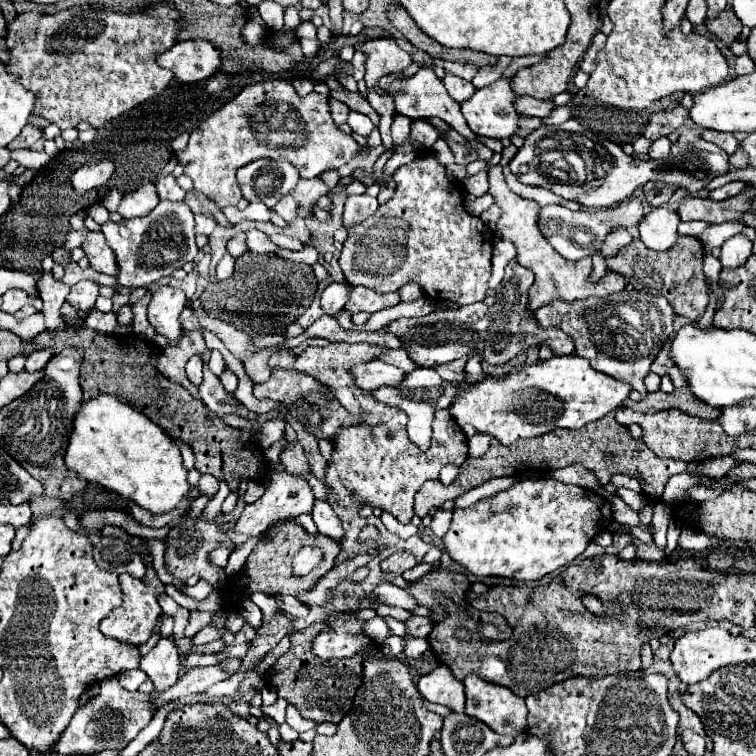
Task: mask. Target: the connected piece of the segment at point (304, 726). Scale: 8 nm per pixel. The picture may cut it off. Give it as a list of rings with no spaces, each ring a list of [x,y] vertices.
[[[288,704],[288,706],[286,706],[286,722],[288,722],[294,730],[298,730],[298,732],[304,732],[304,730],[316,728],[310,720],[304,720],[304,718],[294,710],[294,706],[292,706],[292,704]]]

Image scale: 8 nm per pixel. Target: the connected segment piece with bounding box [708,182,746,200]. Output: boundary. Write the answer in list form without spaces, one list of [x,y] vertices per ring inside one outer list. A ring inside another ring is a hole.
[[[730,182],[730,184],[722,186],[722,188],[712,190],[712,192],[708,194],[708,198],[710,198],[710,200],[724,200],[724,198],[730,198],[730,196],[738,194],[738,192],[740,192],[744,186],[746,186],[744,182]]]

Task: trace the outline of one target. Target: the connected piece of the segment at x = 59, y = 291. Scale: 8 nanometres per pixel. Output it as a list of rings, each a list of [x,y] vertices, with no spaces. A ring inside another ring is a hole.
[[[42,272],[38,276],[38,284],[40,284],[40,298],[44,302],[42,314],[46,320],[46,332],[62,330],[66,324],[60,318],[62,316],[60,308],[66,300],[66,294],[70,292],[70,288],[66,284],[62,284],[60,280],[54,280],[50,272]]]

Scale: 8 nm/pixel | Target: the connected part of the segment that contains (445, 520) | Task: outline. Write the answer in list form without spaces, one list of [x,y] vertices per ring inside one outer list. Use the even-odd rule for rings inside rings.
[[[436,510],[432,514],[432,526],[430,526],[432,534],[442,538],[446,534],[448,526],[450,526],[450,518],[452,518],[452,512],[448,512],[448,510]]]

